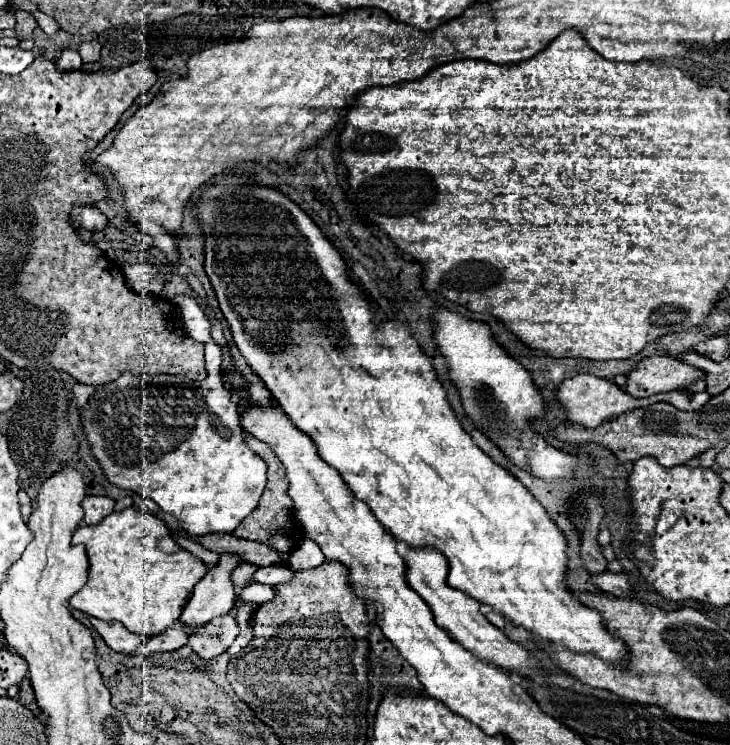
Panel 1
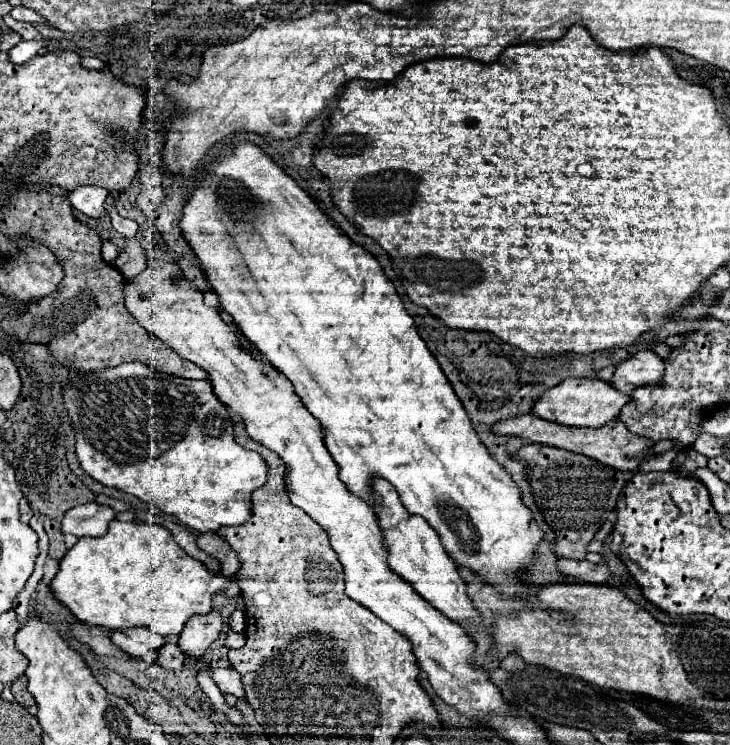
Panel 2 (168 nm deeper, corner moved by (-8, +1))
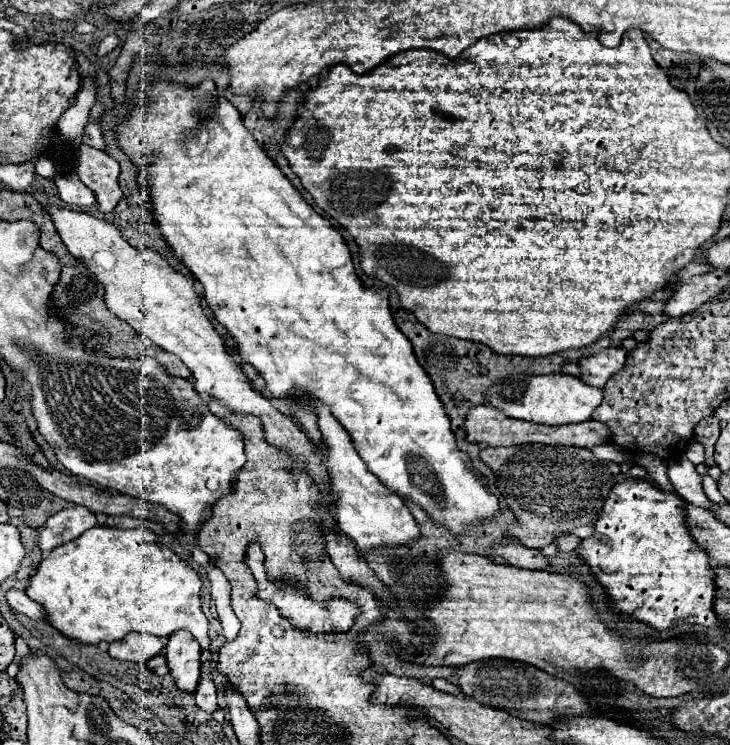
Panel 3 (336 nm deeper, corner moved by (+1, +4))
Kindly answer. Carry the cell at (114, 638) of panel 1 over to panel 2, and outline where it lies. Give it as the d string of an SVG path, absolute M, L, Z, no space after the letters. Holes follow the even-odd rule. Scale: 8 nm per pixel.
M130 627L124 631L110 631L108 637L116 647L126 651L132 657L140 657L148 663L154 663L160 647L164 645L164 637L148 631L146 627Z

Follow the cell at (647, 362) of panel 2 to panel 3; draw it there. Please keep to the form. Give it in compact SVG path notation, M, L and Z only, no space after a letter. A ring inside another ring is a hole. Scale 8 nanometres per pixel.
M605 348L593 356L581 358L579 360L579 378L585 384L603 388L603 384L609 380L609 376L613 376L615 372L619 372L625 366L627 360L627 350L623 348Z

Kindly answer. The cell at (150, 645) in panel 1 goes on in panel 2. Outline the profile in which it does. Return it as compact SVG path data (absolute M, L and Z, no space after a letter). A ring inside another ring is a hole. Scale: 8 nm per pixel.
M166 643L166 645L160 649L158 663L160 663L164 669L180 669L182 663L184 663L184 653L180 653L178 643Z

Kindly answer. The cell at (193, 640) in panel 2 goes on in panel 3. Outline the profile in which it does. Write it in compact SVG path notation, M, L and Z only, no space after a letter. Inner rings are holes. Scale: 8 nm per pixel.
M175 632L165 646L169 674L183 692L195 692L201 676L201 646L191 632Z

